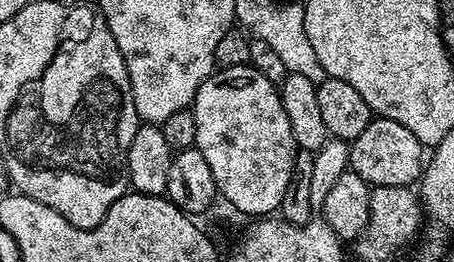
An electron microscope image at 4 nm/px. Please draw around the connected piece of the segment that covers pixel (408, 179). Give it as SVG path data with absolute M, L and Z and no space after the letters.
M378 117L372 118L371 123L365 125L365 130L361 132L361 137L350 140L349 146L351 148L350 170L355 171L357 177L364 179L372 188L411 187L422 176L425 166L423 143L417 141L417 137L413 137L413 133L409 133L409 129L405 129L405 125L397 125L397 121L389 121Z

